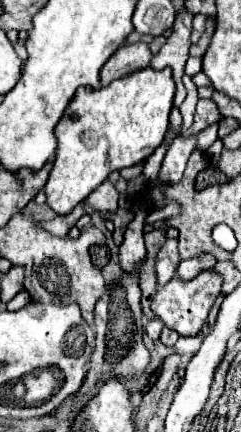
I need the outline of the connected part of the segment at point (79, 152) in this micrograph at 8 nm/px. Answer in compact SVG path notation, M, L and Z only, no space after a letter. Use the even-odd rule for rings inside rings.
M150 66L100 90L80 86L56 126L58 148L44 188L50 208L60 216L68 214L114 170L144 162L164 140L174 94L176 86L170 68L152 70Z

